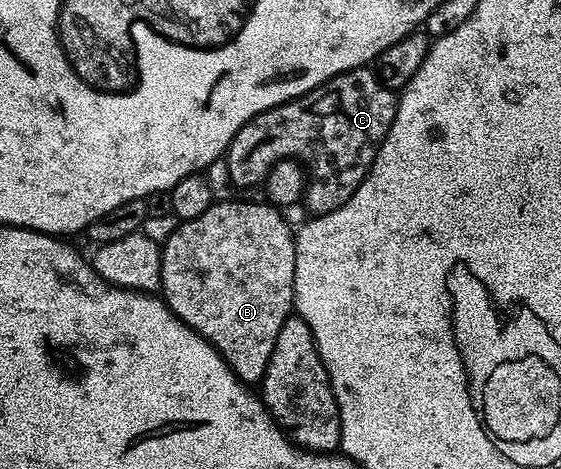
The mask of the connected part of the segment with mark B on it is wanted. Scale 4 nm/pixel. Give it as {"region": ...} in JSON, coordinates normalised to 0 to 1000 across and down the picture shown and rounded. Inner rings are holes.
{"region":[[[387,426],[353,467],[321,471],[316,488],[292,512],[287,529],[287,599],[283,623],[289,640],[307,670],[324,689],[332,689],[351,710],[374,729],[396,757],[396,765],[406,785],[437,817],[469,814],[471,793],[481,774],[481,757],[488,748],[488,723],[496,723],[496,706],[503,706],[503,689],[510,689],[513,676],[522,674],[524,644],[524,569],[528,567],[528,510],[522,482],[513,482],[506,473],[506,463],[497,443],[483,433],[462,437],[456,429],[392,429]]]}

